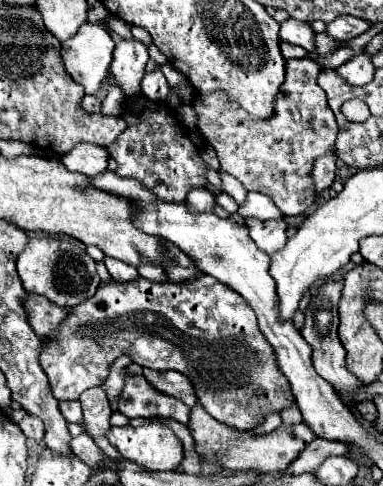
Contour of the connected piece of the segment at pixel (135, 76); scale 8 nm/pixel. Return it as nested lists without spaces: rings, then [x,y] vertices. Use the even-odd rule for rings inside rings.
[[[135,39],[117,41],[111,61],[111,73],[117,77],[117,83],[127,97],[139,95],[139,83],[145,75],[147,59],[149,59],[147,47],[141,41]]]

